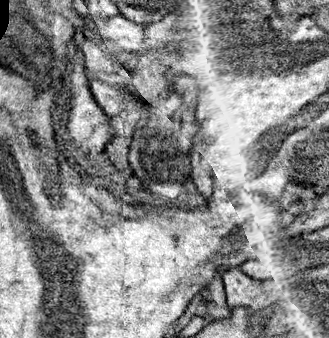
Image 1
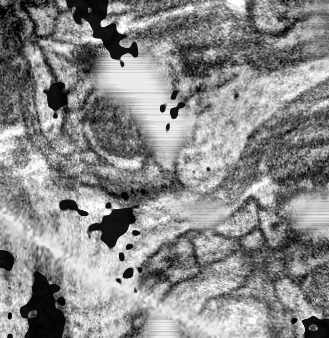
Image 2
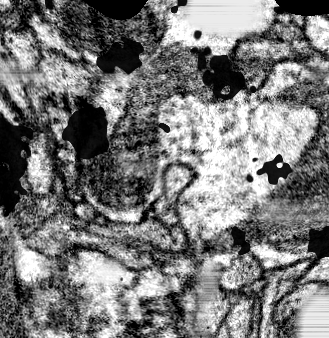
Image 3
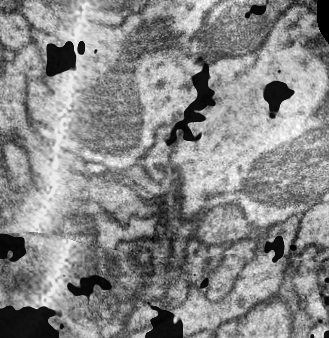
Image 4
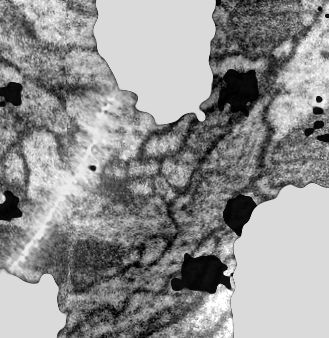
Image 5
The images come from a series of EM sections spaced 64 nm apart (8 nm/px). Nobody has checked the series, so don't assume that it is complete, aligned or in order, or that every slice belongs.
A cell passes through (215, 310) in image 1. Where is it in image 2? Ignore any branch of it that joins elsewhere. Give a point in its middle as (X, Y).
(174, 261)

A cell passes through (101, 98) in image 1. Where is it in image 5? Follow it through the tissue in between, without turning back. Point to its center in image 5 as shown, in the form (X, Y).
(81, 105)

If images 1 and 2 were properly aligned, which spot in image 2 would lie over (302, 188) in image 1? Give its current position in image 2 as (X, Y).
(287, 186)

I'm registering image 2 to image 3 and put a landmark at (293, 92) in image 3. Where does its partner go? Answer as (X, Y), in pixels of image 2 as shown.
(323, 42)

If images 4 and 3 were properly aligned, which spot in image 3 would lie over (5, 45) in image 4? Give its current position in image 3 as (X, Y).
(13, 59)

